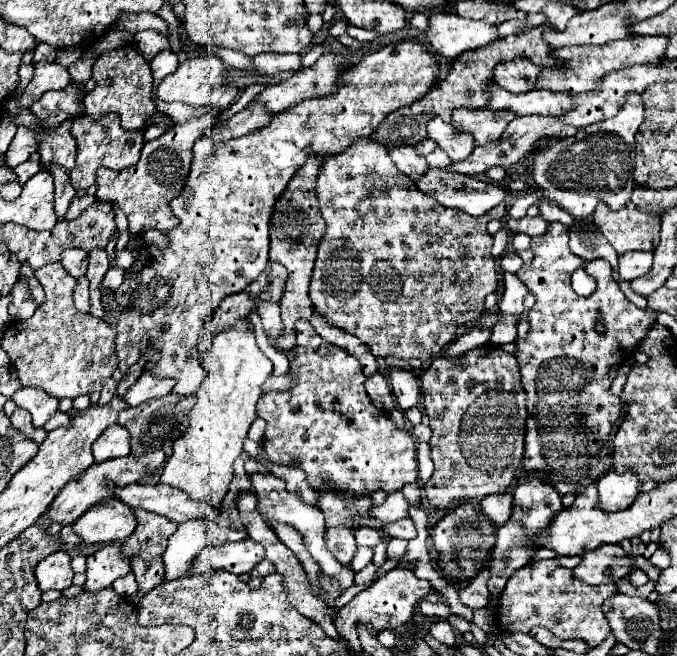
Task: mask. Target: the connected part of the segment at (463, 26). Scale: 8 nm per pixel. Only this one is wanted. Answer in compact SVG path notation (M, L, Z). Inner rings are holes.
M433 12L429 16L429 30L425 34L431 52L455 60L467 50L493 42L497 38L497 28L483 20L461 18L453 12Z

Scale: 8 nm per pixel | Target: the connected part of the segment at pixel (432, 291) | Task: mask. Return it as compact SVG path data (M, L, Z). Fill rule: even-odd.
M359 138L347 148L347 152L341 152L339 156L327 158L327 162L321 168L319 180L317 180L317 200L321 206L321 214L327 222L327 232L319 244L319 252L317 252L315 268L313 268L313 278L311 278L311 288L309 288L313 308L323 318L327 318L327 322L331 322L337 328L361 338L371 348L373 356L377 356L377 358L397 356L403 360L409 360L409 358L431 360L431 358L439 355L447 344L451 344L455 340L456 328L459 328L459 324L467 324L471 320L477 320L485 312L483 300L487 298L487 294L495 292L499 286L497 262L491 256L493 236L487 232L485 214L473 218L467 212L459 212L455 208L443 208L441 204L435 204L435 200L431 200L431 196L423 196L423 192L419 192L415 188L415 182L409 180L409 176L403 176L403 172L399 172L399 168L395 168L393 160L387 154L387 148L383 148L381 144L371 142L367 138Z

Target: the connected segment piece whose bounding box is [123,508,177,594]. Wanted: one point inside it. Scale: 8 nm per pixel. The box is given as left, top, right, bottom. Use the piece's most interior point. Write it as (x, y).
(146, 545)

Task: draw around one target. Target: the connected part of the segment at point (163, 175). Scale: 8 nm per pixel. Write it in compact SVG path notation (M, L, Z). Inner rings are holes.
M211 116L191 118L185 124L175 124L175 128L169 128L159 138L145 142L141 150L141 158L135 166L125 168L121 172L105 167L99 168L96 172L97 200L103 202L115 202L121 206L121 210L129 218L129 232L133 236L139 236L145 226L151 226L159 232L169 232L177 226L177 218L169 206L173 198L181 194L187 182L187 172L191 168L191 148L197 138L201 138L209 126L213 126L215 120ZM151 190L151 192L147 192ZM133 216L139 216L139 224L133 222Z

